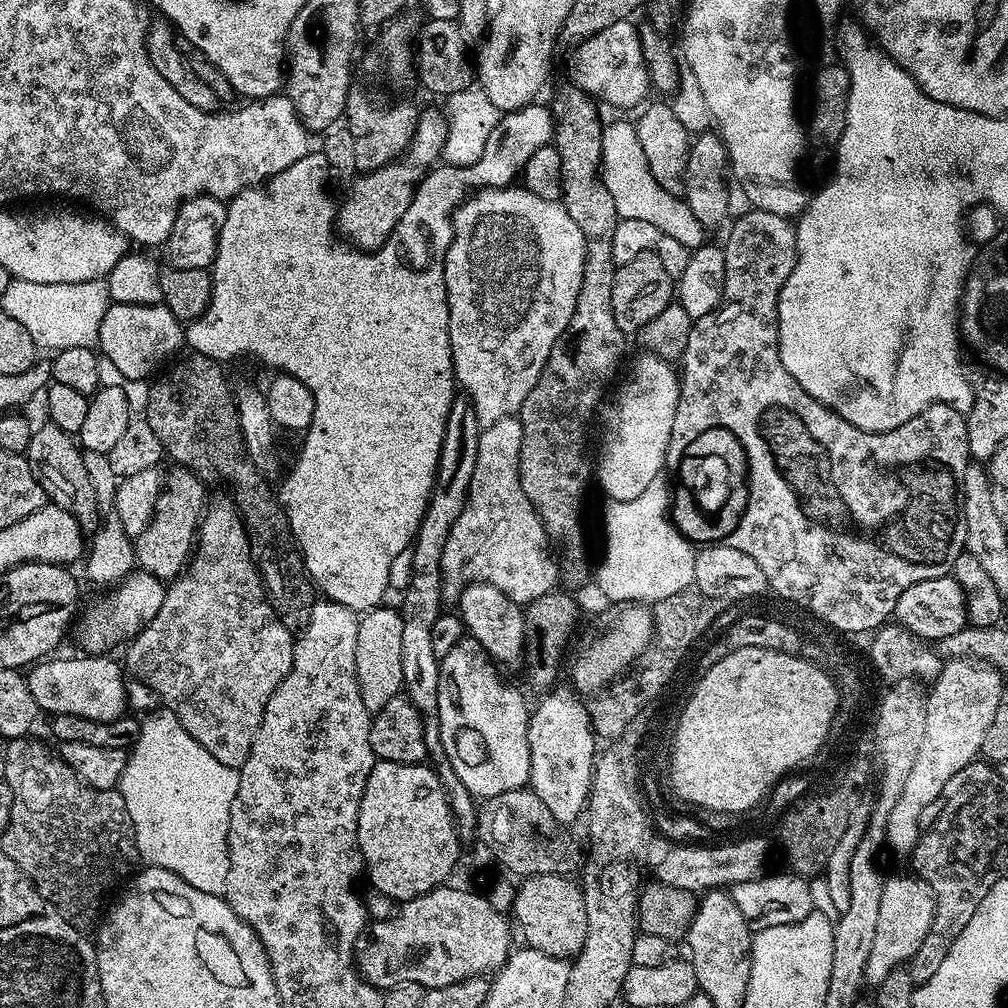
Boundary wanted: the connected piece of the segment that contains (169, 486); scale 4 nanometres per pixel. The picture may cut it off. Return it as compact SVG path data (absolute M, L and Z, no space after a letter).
M173 467L167 473L166 487L156 503L156 513L148 523L148 529L135 537L136 562L143 571L163 582L171 582L188 566L200 526L200 517L206 507L204 481L188 468Z

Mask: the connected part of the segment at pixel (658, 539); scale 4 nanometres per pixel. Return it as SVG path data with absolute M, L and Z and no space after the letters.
M661 474L638 494L638 498L613 500L604 508L604 557L596 568L596 584L605 596L605 601L630 602L653 605L662 598L670 598L679 592L686 592L694 578L694 558L697 549L691 540L683 536L670 519L670 480Z

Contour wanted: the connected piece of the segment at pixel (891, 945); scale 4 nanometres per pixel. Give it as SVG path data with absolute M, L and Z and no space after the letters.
M889 875L884 881L882 902L878 909L878 926L875 927L874 942L870 942L870 956L866 958L865 981L877 986L895 968L907 965L912 955L922 946L926 934L930 934L930 922L934 922L934 898L930 886L919 876Z

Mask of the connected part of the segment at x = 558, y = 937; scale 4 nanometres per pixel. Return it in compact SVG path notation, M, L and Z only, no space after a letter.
M529 876L521 884L524 885L516 888L516 901L511 911L516 912L515 923L519 935L520 932L524 935L523 943L534 950L542 950L547 956L575 957L586 942L586 902L579 883L567 876Z

